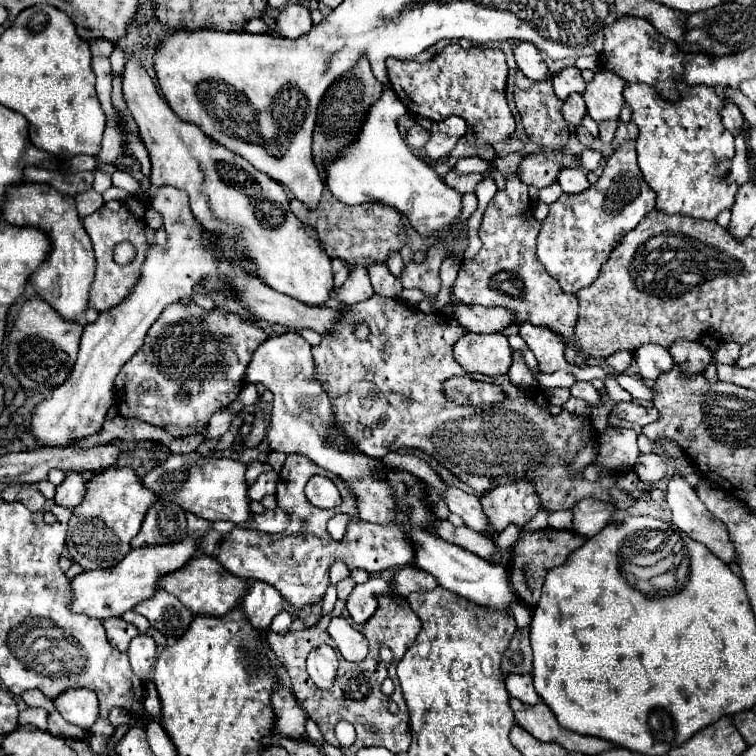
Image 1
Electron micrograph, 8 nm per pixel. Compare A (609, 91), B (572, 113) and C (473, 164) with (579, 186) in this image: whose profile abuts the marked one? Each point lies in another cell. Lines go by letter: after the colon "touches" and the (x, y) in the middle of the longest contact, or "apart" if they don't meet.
A: apart
B: apart
C: apart

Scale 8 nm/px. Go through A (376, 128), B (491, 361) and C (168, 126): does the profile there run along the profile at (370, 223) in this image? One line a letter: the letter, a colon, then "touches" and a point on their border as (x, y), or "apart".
A: touches (362, 203)
B: apart
C: touches (310, 228)

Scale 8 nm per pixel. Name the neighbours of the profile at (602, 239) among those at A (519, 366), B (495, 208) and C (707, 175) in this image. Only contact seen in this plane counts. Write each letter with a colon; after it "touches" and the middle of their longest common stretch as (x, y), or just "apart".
A: apart
B: touches (544, 265)
C: touches (643, 176)

